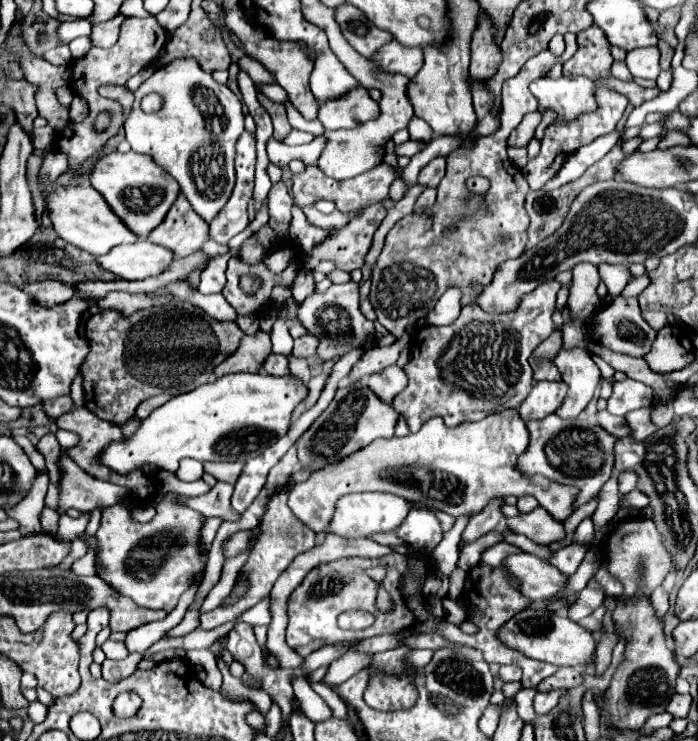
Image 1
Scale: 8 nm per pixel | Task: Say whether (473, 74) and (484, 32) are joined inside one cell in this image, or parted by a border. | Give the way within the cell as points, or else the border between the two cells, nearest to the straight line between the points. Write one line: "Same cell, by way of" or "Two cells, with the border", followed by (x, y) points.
Same cell, by way of (483, 55)

